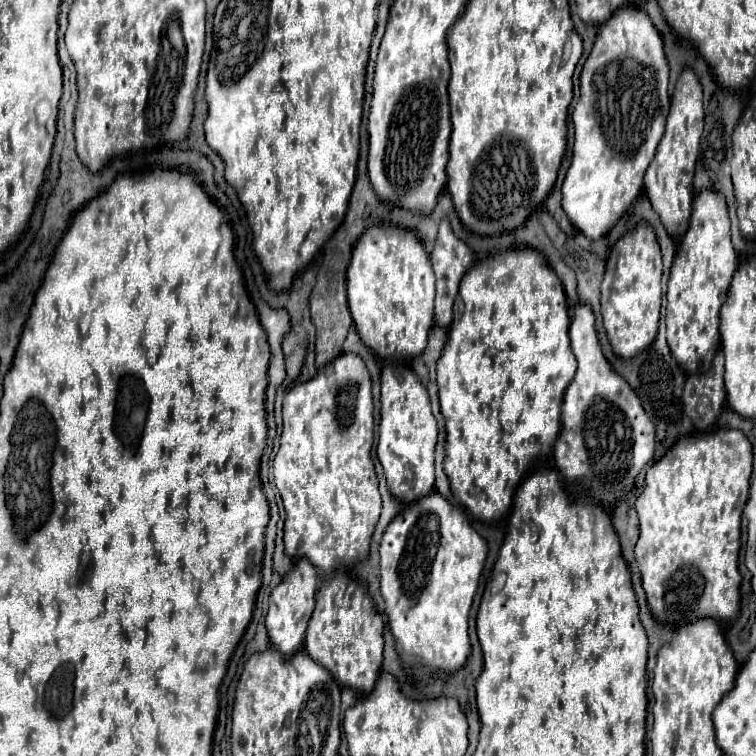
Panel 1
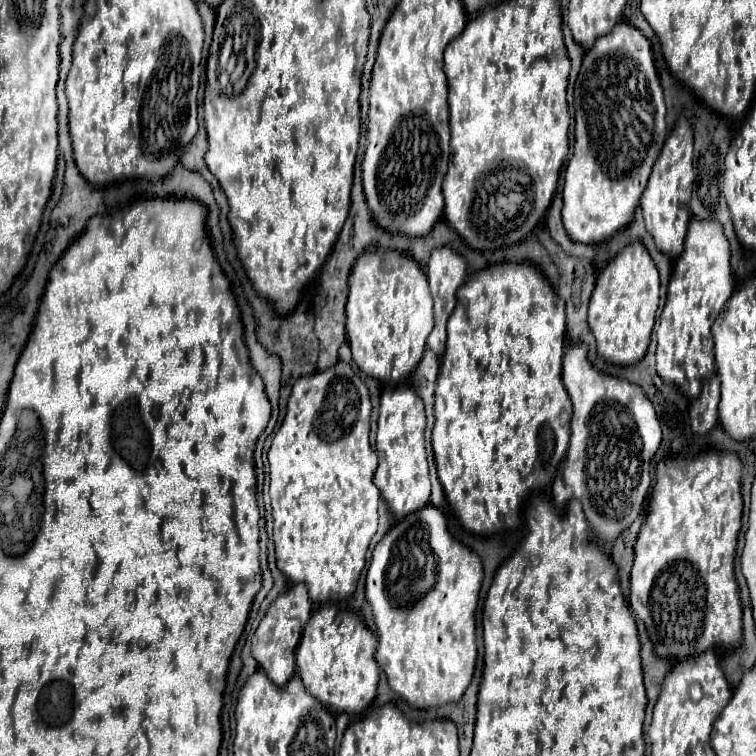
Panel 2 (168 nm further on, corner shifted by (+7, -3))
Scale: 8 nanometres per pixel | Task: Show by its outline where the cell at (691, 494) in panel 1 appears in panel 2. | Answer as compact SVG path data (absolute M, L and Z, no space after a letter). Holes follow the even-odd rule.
M710 451L692 459L668 459L658 463L658 481L634 549L630 609L644 621L648 637L654 643L654 653L662 659L678 663L714 647L736 649L744 641L742 603L734 577L734 555L744 509L740 477L742 463L736 453Z

